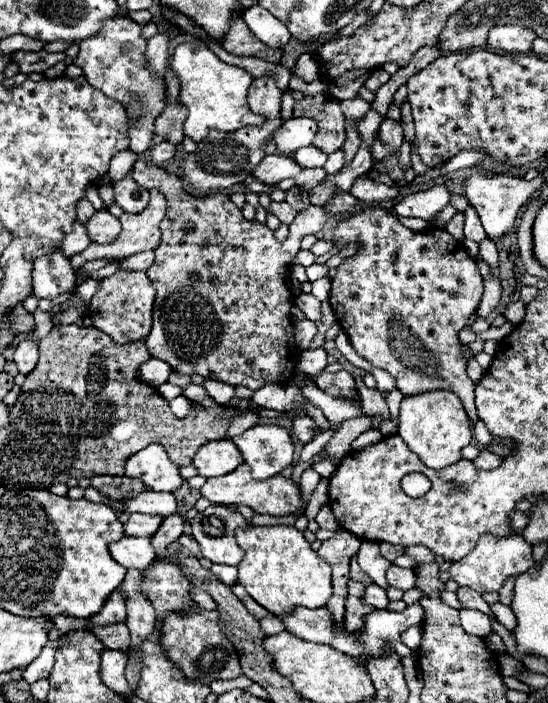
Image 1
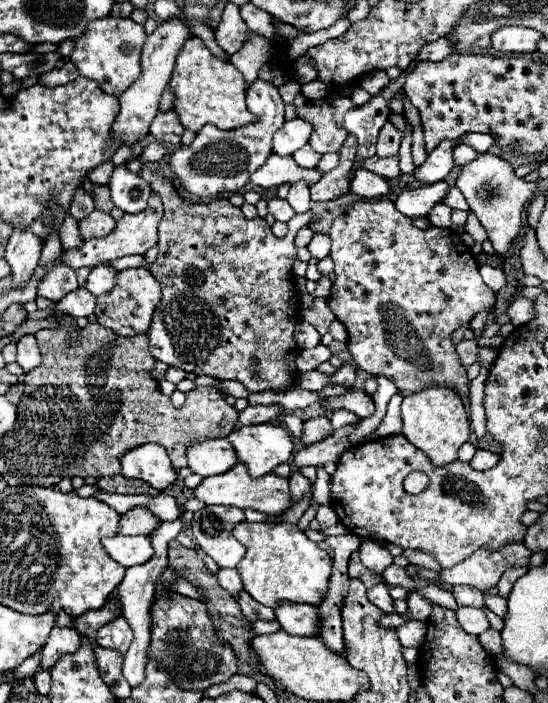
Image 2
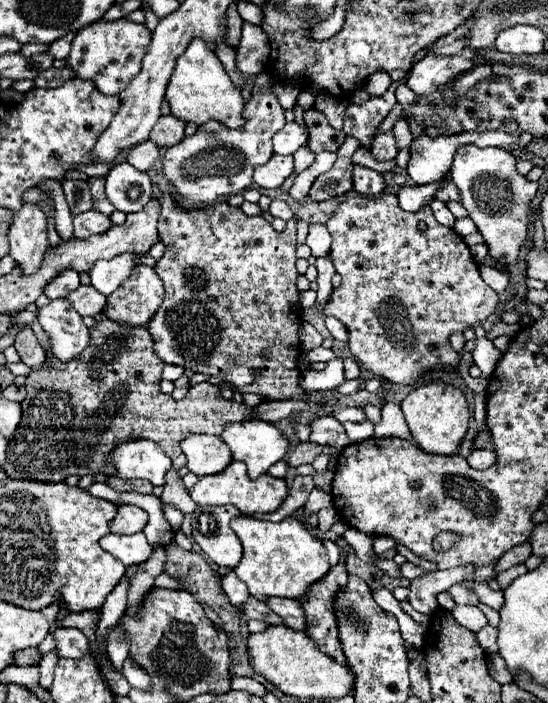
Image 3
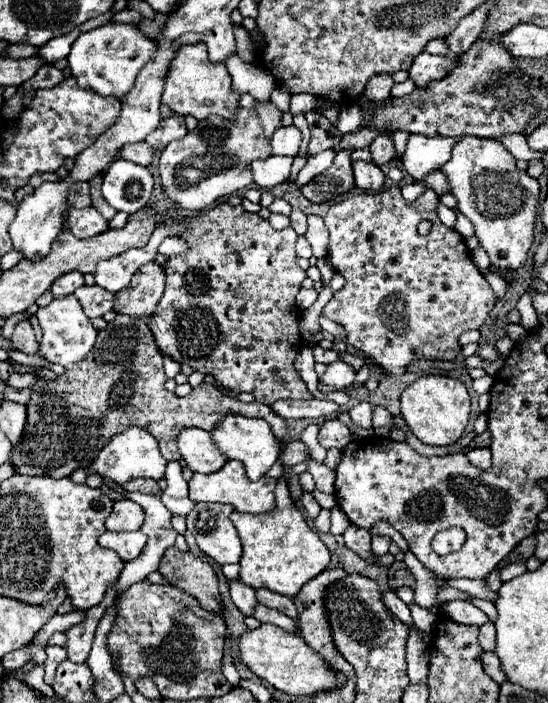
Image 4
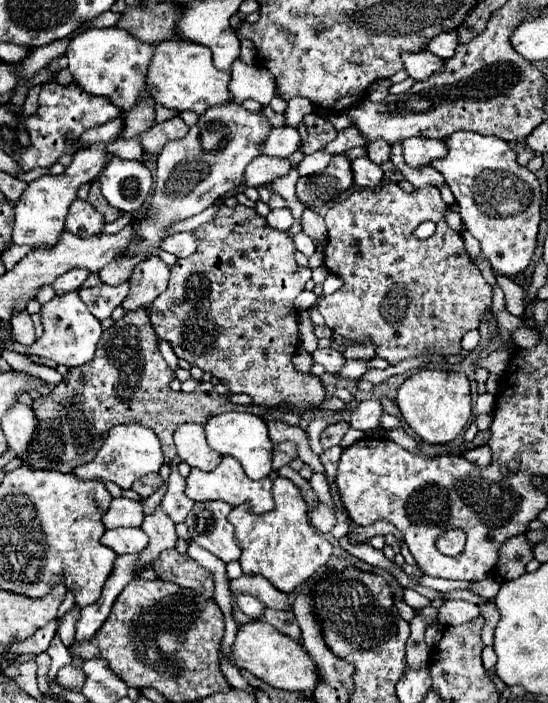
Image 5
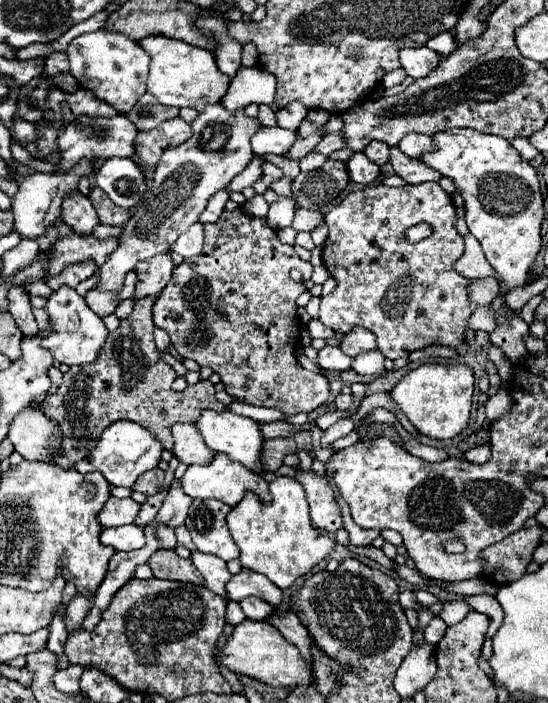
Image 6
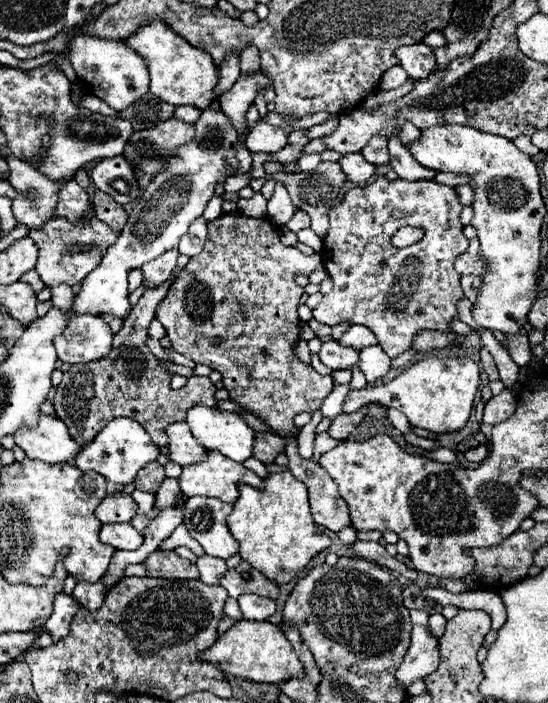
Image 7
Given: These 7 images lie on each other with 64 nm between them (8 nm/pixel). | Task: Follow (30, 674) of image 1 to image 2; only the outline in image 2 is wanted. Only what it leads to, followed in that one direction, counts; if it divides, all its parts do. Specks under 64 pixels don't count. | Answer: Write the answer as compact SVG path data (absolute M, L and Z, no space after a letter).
M54 626L52 634L46 640L42 666L52 668L52 664L56 664L56 660L60 660L60 656L76 652L76 648L80 648L80 640L82 640L82 636L74 628L58 628L58 626Z

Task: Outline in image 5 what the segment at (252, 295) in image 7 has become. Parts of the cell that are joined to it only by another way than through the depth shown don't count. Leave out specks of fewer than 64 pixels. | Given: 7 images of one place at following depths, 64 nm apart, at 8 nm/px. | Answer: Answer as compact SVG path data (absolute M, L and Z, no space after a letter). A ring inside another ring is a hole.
M240 204L236 208L222 206L214 222L196 228L196 236L198 250L170 268L168 288L148 310L156 334L172 344L178 358L212 372L222 384L226 382L232 394L248 394L254 404L290 404L296 410L310 410L322 404L326 398L322 380L316 374L298 372L292 364L292 356L300 346L294 300L312 276L310 268L298 266L292 238L270 228L254 208ZM316 502L316 506L310 510L310 522L314 528L318 528L320 532L330 532L336 524L336 512L332 504L324 504L324 502Z

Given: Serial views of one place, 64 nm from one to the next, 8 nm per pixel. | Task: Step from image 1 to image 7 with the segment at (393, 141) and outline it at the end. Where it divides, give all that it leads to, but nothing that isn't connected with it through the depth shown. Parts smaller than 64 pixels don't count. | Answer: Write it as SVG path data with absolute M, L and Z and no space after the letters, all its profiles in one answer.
M372 136L372 140L362 150L362 156L374 166L388 164L388 140L384 136Z

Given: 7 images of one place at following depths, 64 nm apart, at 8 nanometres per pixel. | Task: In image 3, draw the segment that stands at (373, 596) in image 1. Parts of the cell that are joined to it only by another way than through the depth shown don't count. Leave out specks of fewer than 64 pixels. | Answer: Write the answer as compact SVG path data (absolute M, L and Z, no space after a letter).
M388 588L376 590L376 592L374 592L374 600L378 602L378 606L380 606L382 610L386 610L386 612L390 612L390 614L394 614L394 616L408 616L408 614L402 610L400 602L394 598L394 594L392 594Z

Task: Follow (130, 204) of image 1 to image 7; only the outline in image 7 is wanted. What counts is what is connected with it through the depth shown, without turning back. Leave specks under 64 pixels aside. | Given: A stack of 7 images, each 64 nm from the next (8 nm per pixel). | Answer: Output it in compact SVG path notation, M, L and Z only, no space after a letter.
M122 156L100 160L92 168L90 178L98 190L110 194L122 206L134 202L140 196L132 166Z

